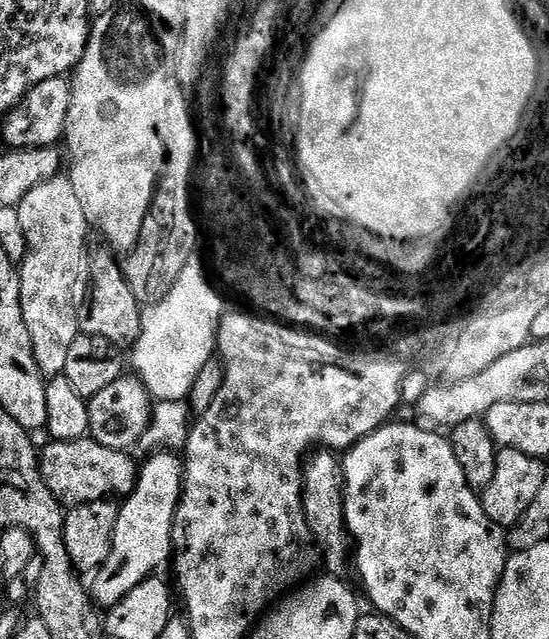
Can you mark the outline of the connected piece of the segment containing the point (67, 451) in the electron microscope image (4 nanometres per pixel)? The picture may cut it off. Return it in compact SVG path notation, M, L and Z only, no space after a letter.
M89 437L73 439L67 443L50 441L47 444L46 448L41 448L38 470L42 473L44 485L63 508L88 505L101 499L125 497L131 495L134 486L138 484L139 464L134 464L133 457L125 450L104 447Z

